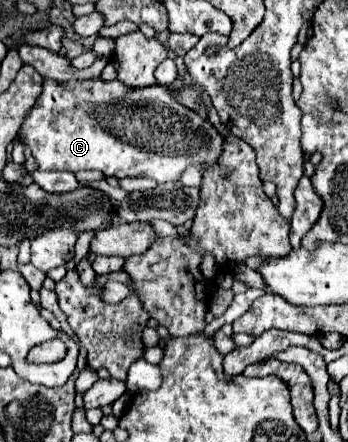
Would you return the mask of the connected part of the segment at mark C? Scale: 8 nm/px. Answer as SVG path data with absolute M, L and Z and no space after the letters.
M44 80L42 96L30 114L26 116L20 136L26 146L30 146L32 156L38 162L38 170L98 170L104 176L138 176L146 174L156 182L178 180L186 166L202 164L202 168L214 166L222 152L224 138L210 124L210 120L186 110L176 102L176 94L166 86L150 88L126 88L122 82L102 82L98 80L70 80L68 84L58 84L54 80Z

